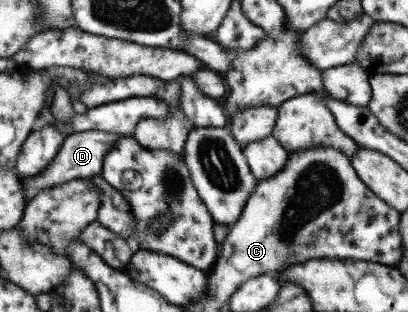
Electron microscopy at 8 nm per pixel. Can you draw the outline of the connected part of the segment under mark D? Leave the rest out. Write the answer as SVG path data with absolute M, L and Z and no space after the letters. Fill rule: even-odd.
M91 129L89 131L68 134L64 138L61 149L57 153L55 159L49 163L46 171L37 178L21 178L25 199L29 200L37 195L39 191L50 189L54 185L61 185L73 179L85 179L100 174L103 169L103 159L107 155L107 151L111 151L111 147L121 139L121 134L117 132L105 132L103 130Z

